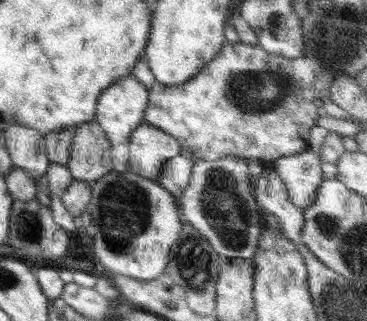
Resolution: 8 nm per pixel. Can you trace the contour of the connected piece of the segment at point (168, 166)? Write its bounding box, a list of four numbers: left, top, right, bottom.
[154,154,193,197]

